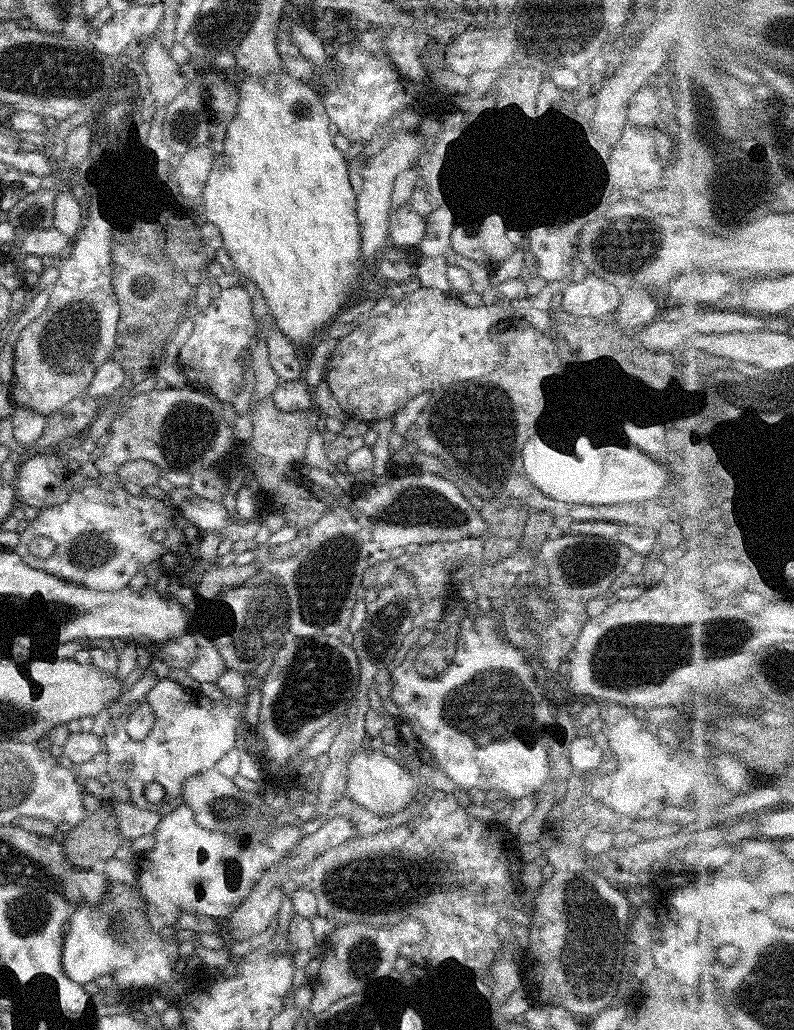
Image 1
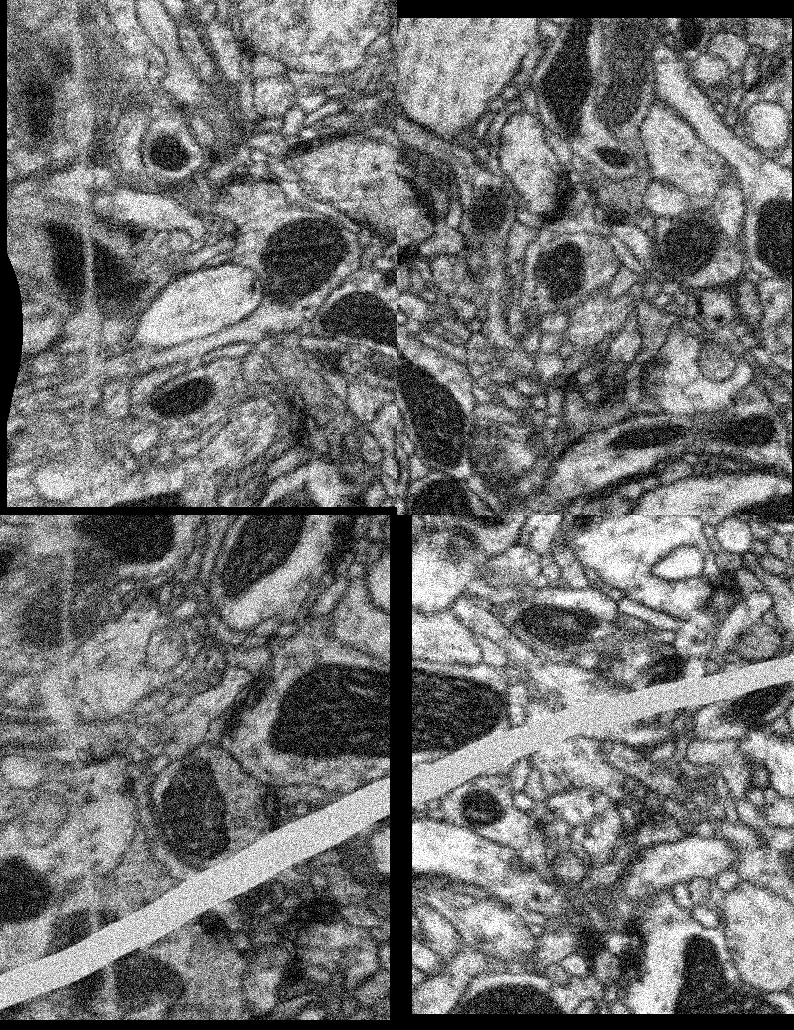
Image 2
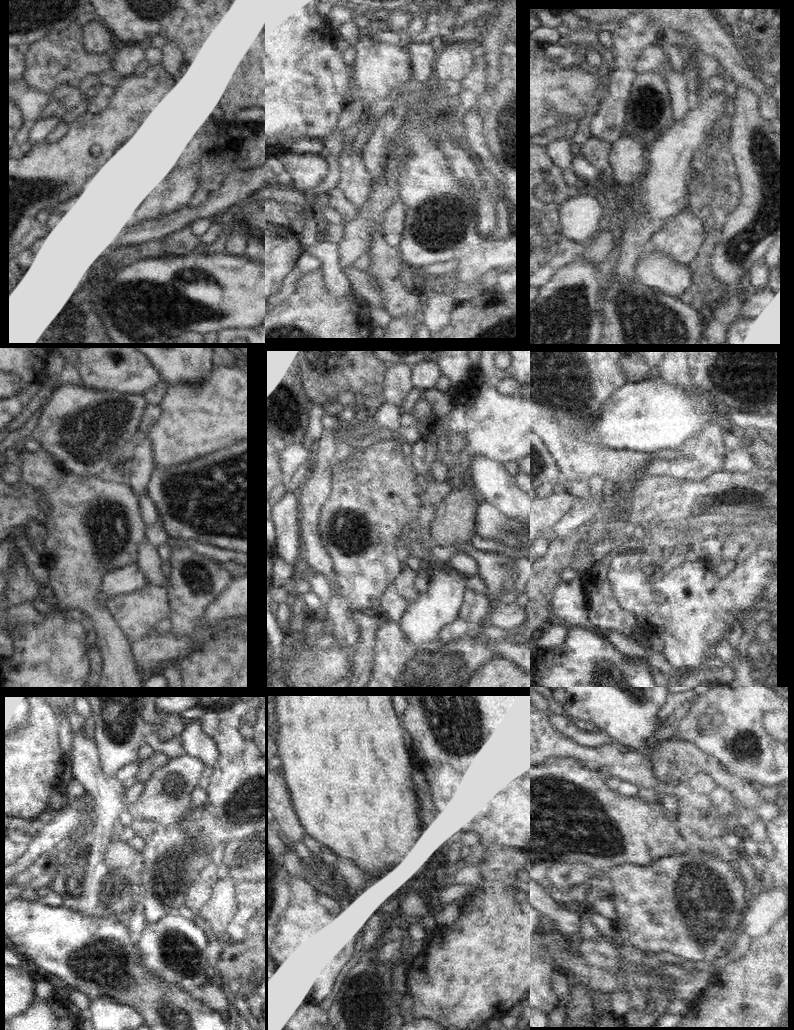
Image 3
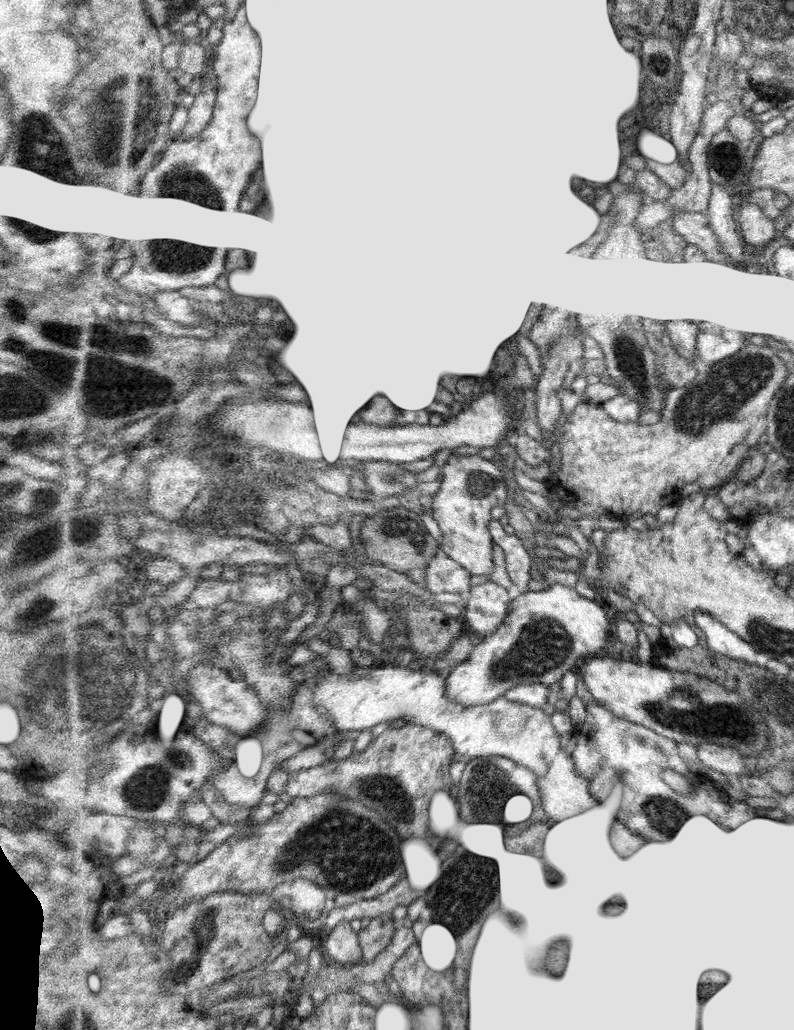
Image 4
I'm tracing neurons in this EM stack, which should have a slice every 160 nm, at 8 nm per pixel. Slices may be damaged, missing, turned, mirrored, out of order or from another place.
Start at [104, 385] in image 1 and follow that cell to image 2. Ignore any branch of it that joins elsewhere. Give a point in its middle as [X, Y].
[664, 200]

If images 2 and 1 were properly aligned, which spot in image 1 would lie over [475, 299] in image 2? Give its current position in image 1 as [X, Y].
[274, 454]

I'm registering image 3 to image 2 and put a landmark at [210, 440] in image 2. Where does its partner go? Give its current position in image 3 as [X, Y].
[671, 559]

